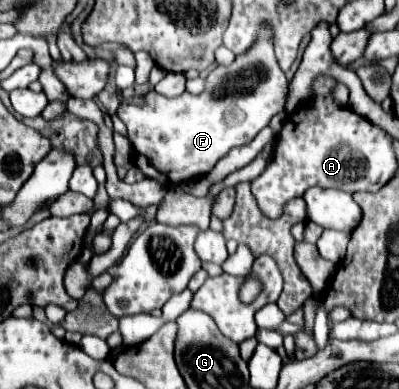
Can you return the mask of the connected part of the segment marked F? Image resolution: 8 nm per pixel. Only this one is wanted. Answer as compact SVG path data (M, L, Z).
M261 23L257 31L257 41L243 55L237 55L231 65L227 67L217 65L205 81L207 81L205 91L199 95L191 95L185 91L179 97L167 99L165 95L159 95L157 91L149 91L143 95L143 105L121 105L117 109L117 117L129 129L129 139L135 149L135 165L149 179L155 179L163 185L167 183L179 185L187 179L207 175L215 167L215 163L221 157L225 157L231 149L251 143L253 137L263 127L269 125L271 117L283 109L285 95L287 95L287 77L275 59L273 29Z

